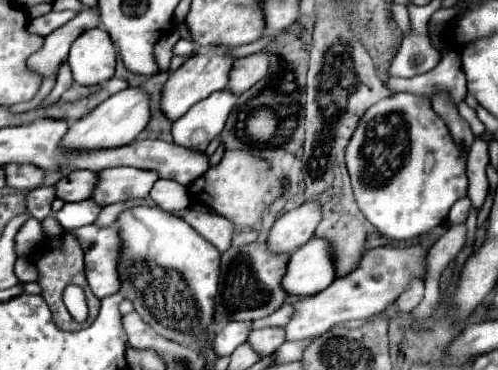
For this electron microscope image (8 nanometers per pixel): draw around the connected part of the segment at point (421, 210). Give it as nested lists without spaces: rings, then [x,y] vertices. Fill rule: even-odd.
[[[395,93],[367,109],[349,141],[345,159],[359,209],[369,223],[393,239],[409,239],[431,231],[443,223],[445,211],[449,211],[449,201],[457,201],[467,195],[467,159],[455,147],[445,121],[431,109],[431,101],[427,97]]]

